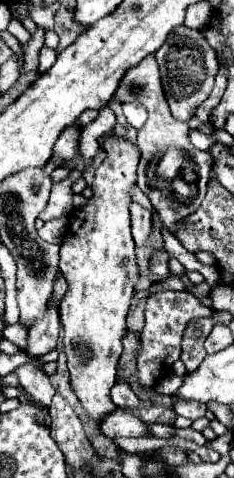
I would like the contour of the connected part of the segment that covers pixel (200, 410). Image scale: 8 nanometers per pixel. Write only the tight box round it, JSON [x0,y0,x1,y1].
[174,401,206,419]

